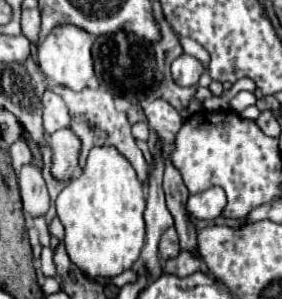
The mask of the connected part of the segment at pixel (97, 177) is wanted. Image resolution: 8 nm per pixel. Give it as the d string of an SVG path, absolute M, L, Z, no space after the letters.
M110 145L90 149L88 161L86 161L82 173L76 179L72 179L64 187L64 191L58 195L56 209L58 209L60 221L66 229L66 237L64 237L66 251L70 255L70 259L86 275L112 277L112 275L118 275L118 273L130 269L138 261L140 251L142 251L144 241L146 241L144 183L136 177L136 171L132 169L132 165L128 165L128 159L120 157L120 153L116 153L116 149L112 149Z

